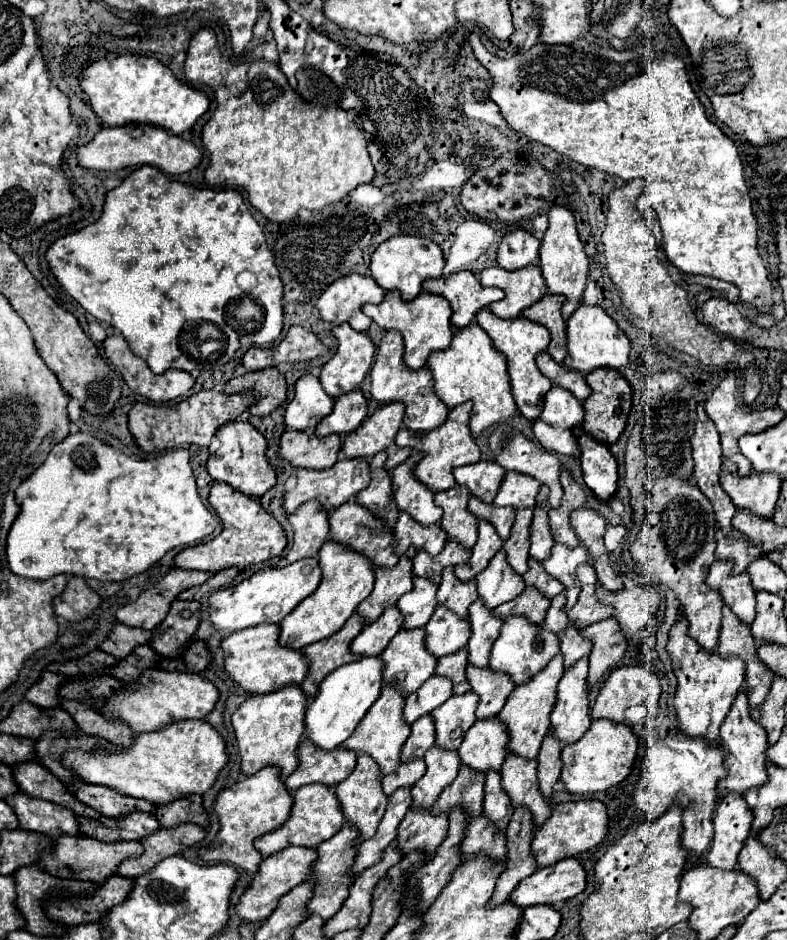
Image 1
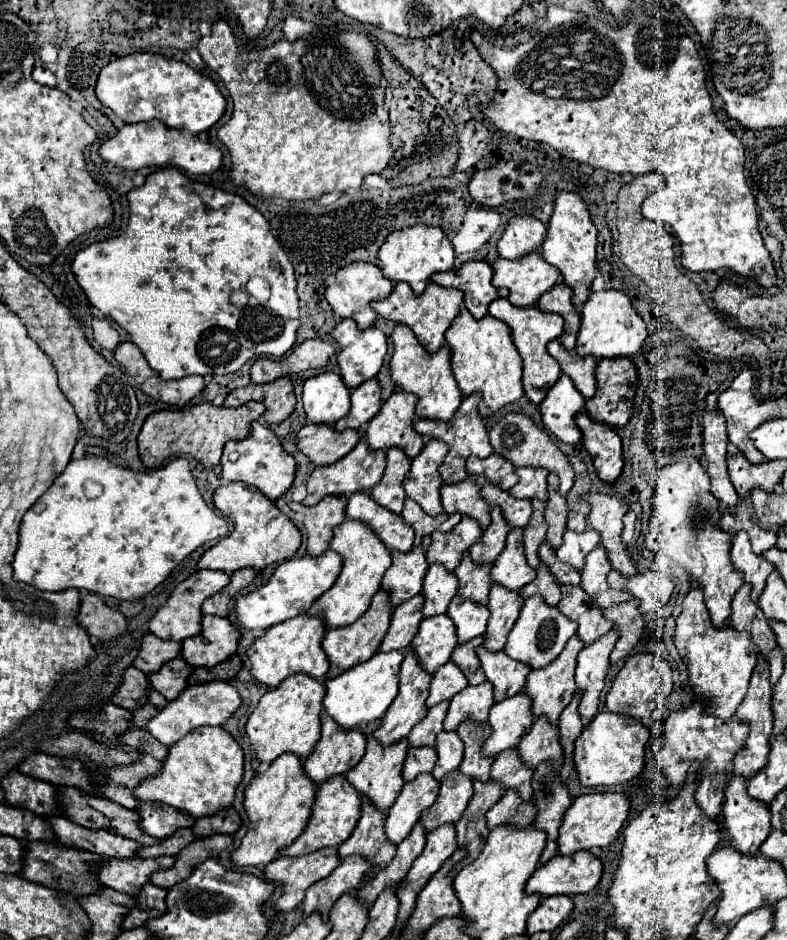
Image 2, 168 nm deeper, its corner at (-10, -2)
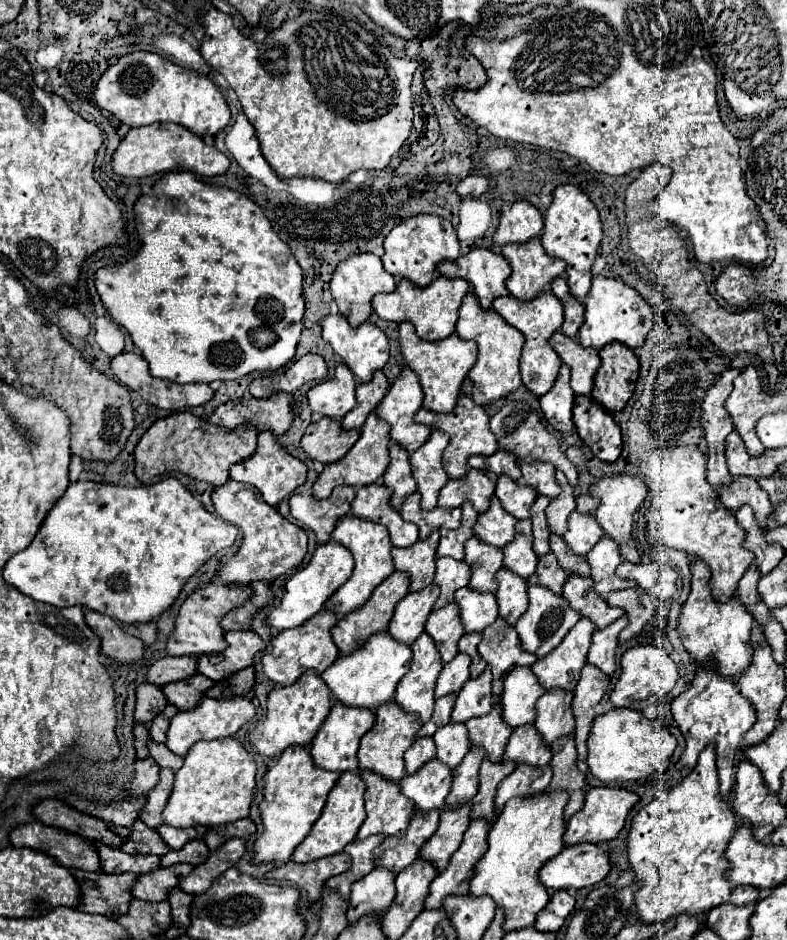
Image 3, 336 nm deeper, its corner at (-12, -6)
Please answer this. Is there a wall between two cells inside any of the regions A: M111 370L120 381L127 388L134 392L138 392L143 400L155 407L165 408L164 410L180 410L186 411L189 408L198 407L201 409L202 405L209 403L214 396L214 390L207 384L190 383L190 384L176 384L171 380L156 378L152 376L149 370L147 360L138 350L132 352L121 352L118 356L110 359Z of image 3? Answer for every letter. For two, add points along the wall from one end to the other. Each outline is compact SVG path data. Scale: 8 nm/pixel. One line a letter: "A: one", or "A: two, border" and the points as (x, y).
A: one

